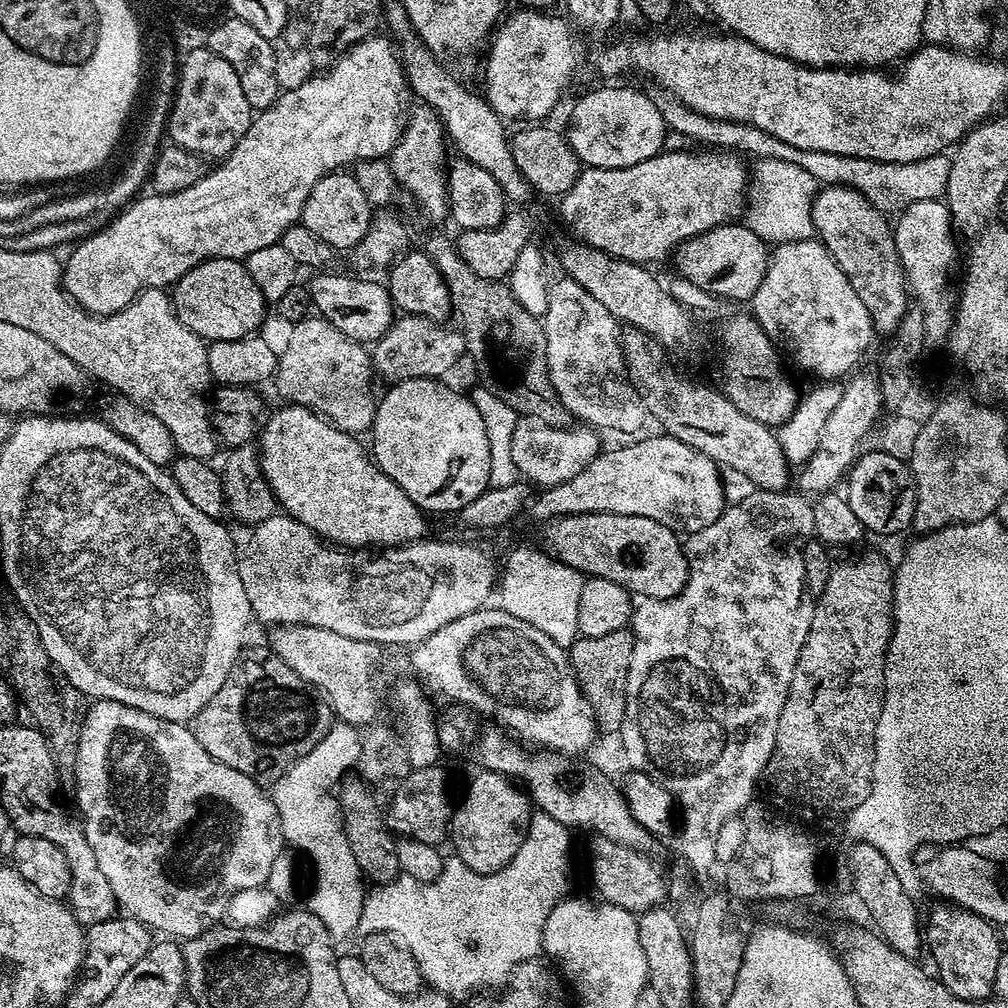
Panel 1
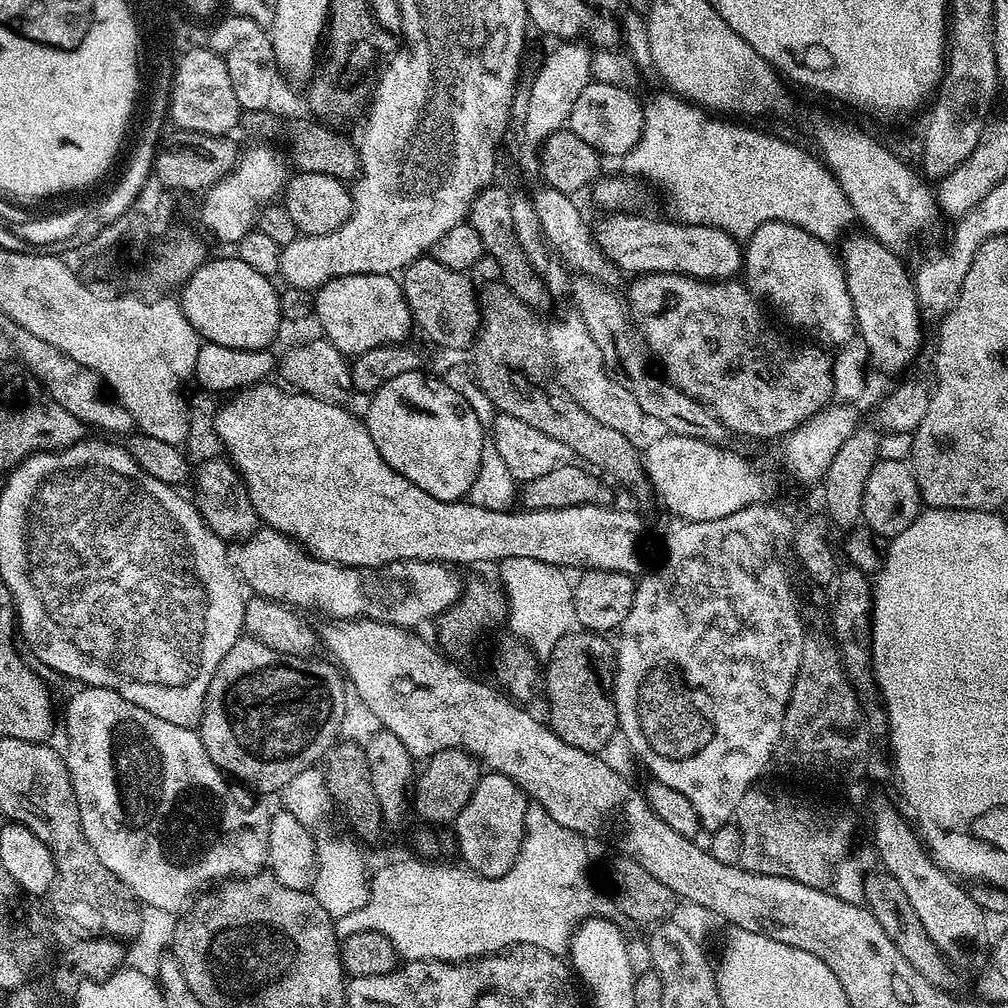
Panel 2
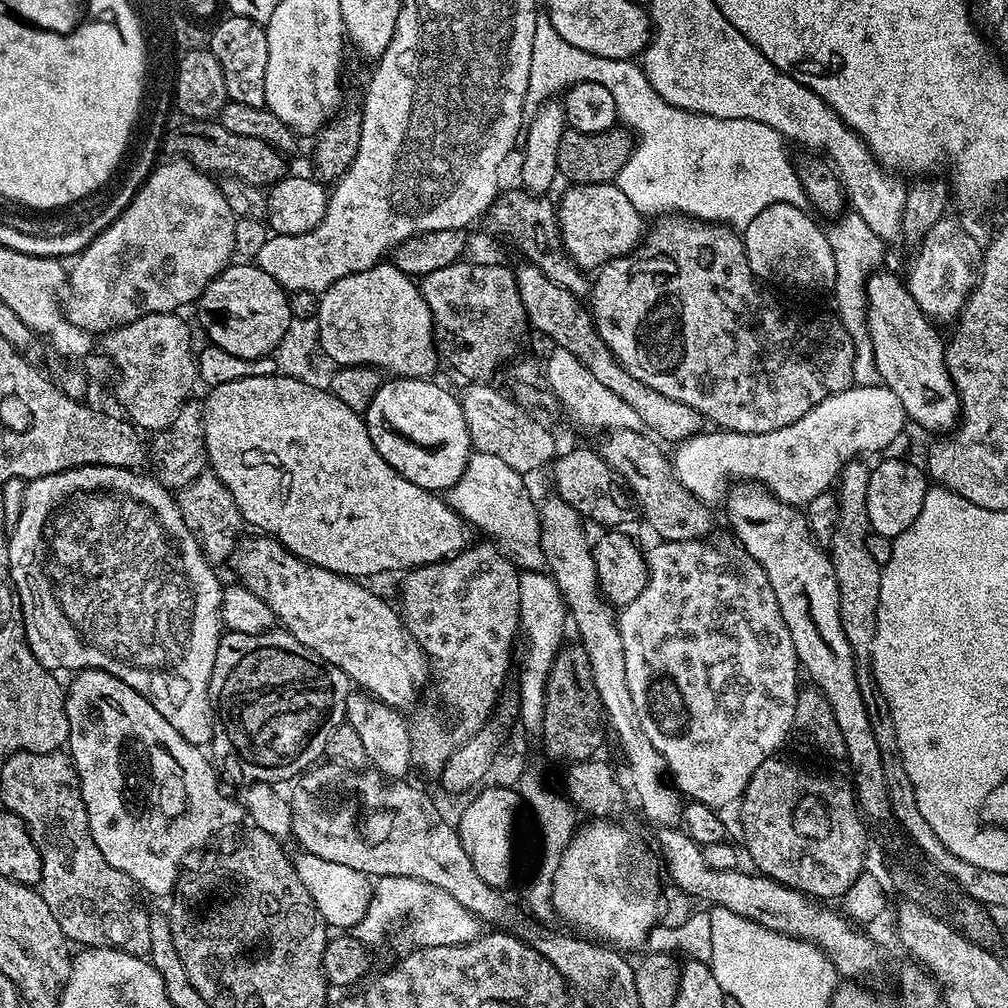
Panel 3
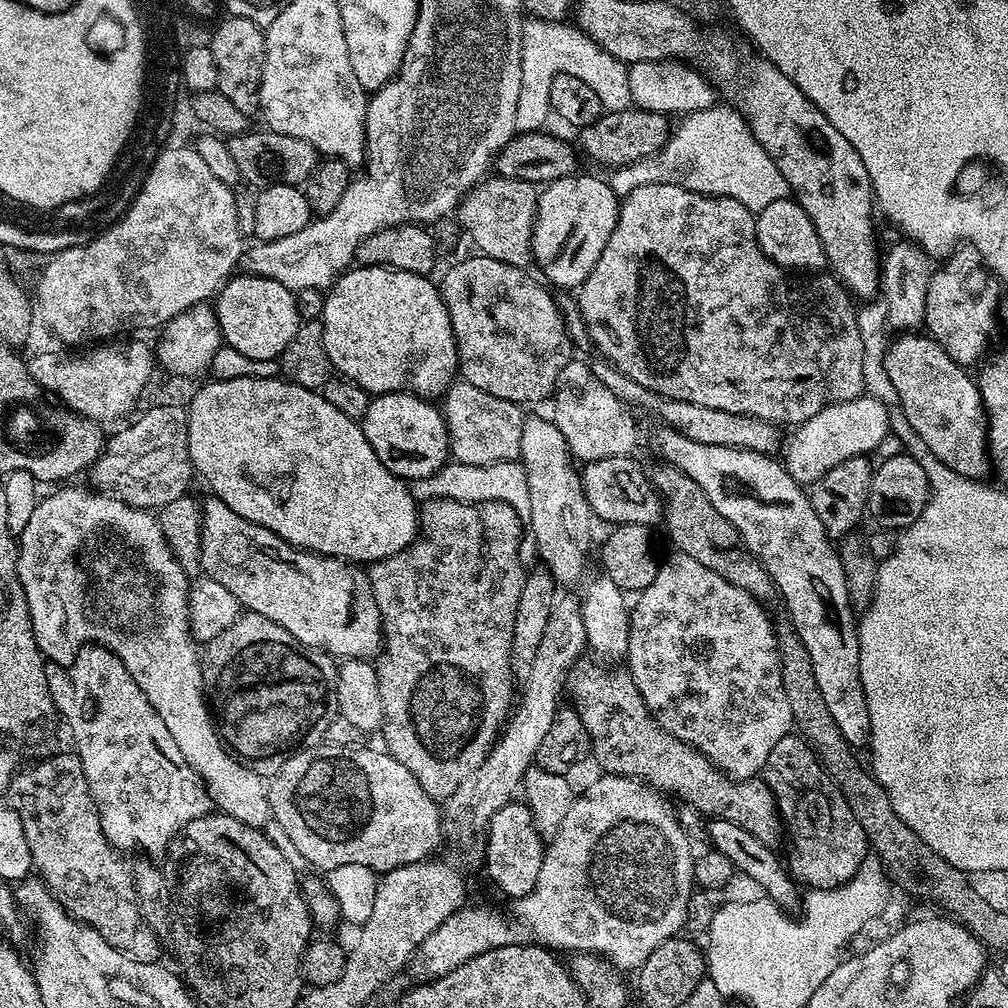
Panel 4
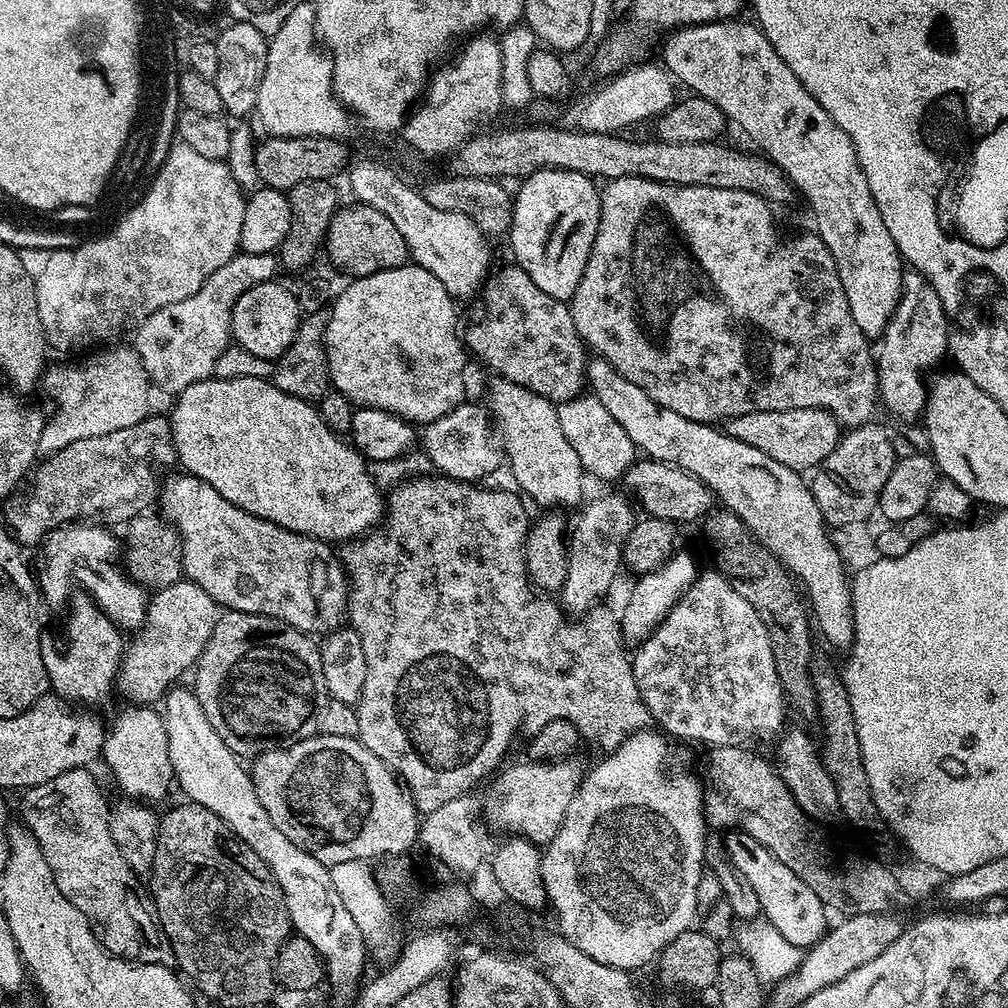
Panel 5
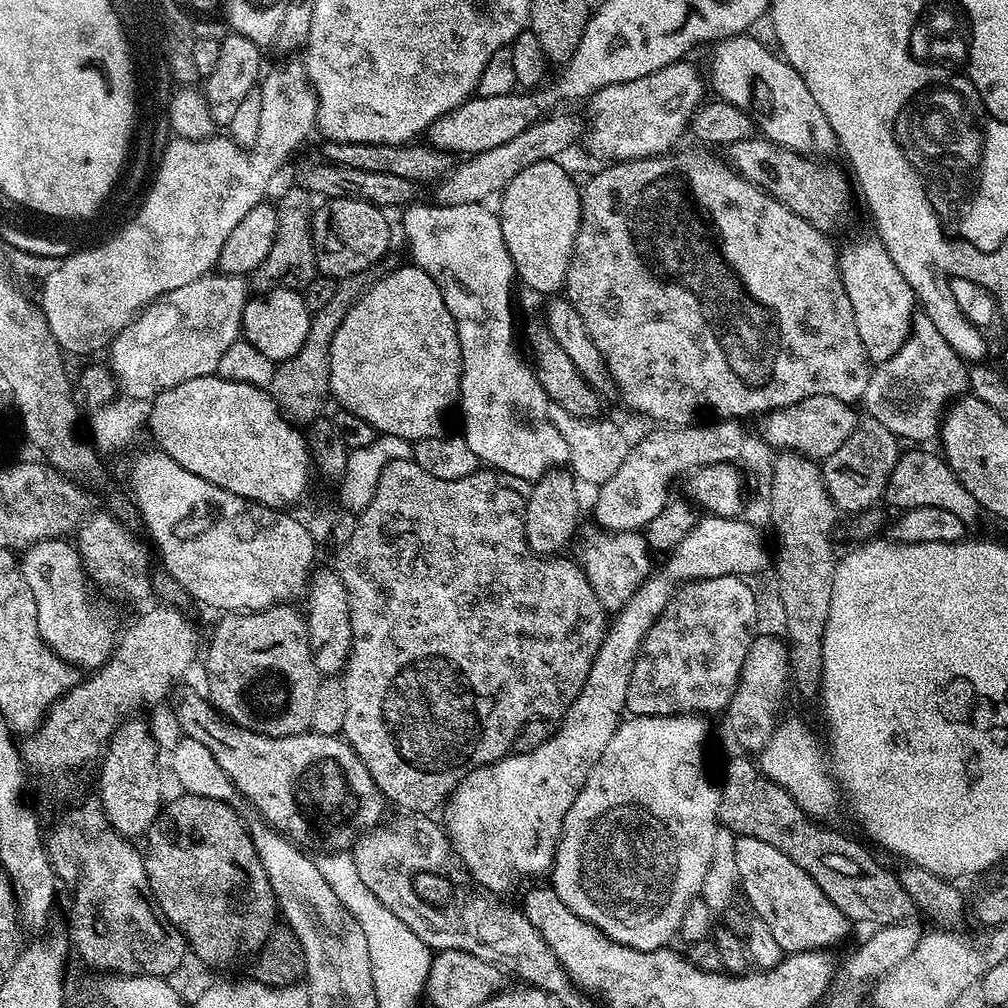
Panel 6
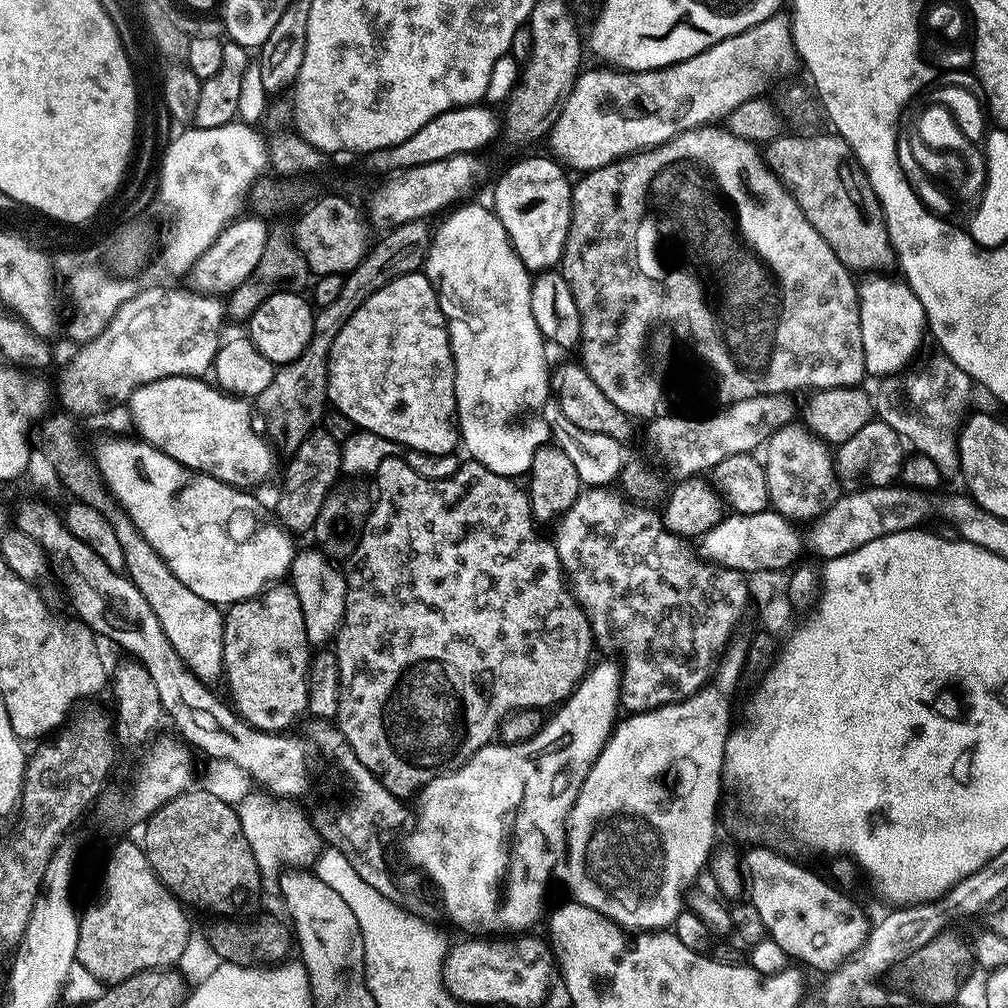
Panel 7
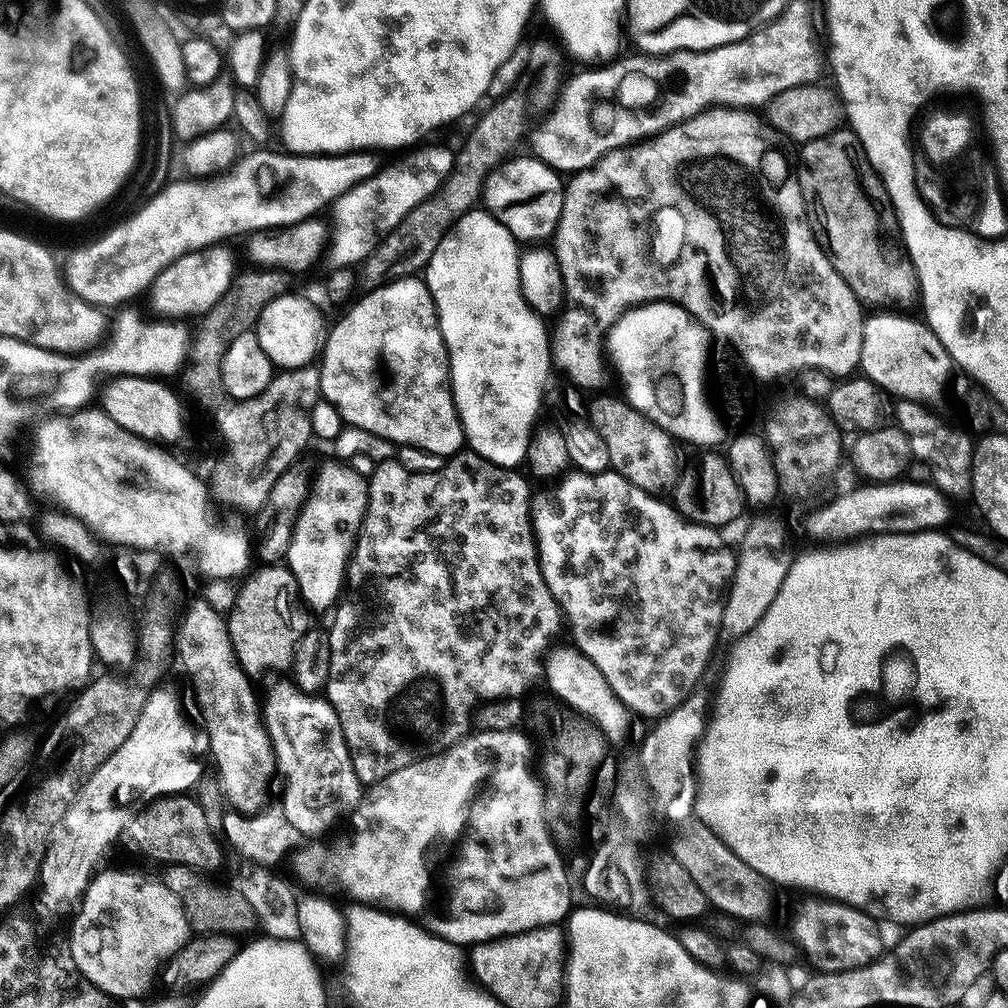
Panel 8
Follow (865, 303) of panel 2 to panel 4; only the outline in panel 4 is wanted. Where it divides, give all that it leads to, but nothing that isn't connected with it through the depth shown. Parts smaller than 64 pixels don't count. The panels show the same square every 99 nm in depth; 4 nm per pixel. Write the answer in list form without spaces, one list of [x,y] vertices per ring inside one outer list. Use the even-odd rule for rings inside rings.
[[[915,331],[903,333],[904,340],[893,339],[885,354],[886,371],[897,390],[898,408],[904,412],[910,426],[918,432],[919,437],[926,442],[927,455],[933,456],[937,465],[954,470],[971,480],[983,481],[990,472],[990,457],[988,455],[988,418],[984,414],[984,403],[980,397],[980,388],[970,375],[969,369],[963,364],[954,362],[950,354],[937,340],[927,334],[921,336]]]

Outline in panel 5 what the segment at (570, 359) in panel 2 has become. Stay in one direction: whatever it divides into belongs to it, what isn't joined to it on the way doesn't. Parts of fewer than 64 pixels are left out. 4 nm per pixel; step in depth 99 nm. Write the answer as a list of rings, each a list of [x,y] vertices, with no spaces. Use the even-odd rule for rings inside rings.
[[[581,394],[575,396],[573,400],[557,407],[558,426],[562,426],[562,434],[566,434],[566,442],[574,446],[574,451],[578,454],[578,462],[582,462],[585,473],[589,477],[597,476],[600,480],[616,481],[623,477],[631,464],[635,464],[638,459],[638,449],[634,442],[630,442],[630,437],[626,435],[626,430],[618,426],[618,421],[607,412],[606,406],[598,402],[598,398],[591,394]]]

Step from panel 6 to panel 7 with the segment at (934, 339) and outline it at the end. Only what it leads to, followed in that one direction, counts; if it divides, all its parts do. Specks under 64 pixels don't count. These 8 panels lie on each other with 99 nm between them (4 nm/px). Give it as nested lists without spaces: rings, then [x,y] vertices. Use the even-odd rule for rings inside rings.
[[[940,354],[937,357],[918,372],[908,370],[881,379],[880,389],[874,392],[874,412],[882,423],[896,431],[901,440],[911,447],[913,444],[919,455],[930,458],[930,462],[938,466],[941,477],[959,477],[958,429],[969,415],[968,399],[972,396],[974,382],[947,356]]]

